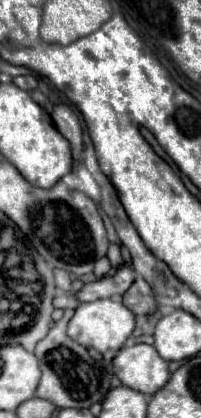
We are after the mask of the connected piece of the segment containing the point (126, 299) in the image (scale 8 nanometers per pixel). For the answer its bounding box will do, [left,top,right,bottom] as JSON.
[123,277,157,315]

